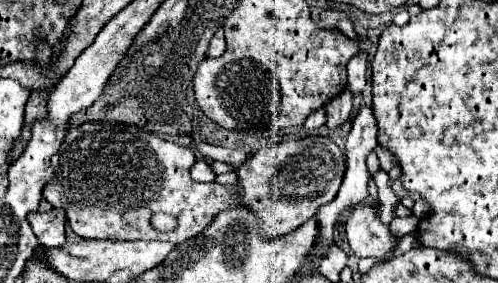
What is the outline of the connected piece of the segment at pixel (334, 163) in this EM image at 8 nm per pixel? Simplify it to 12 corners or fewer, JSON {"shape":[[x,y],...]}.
{"shape":[[330,137],[256,151],[238,169],[262,237],[282,237],[346,173]]}

